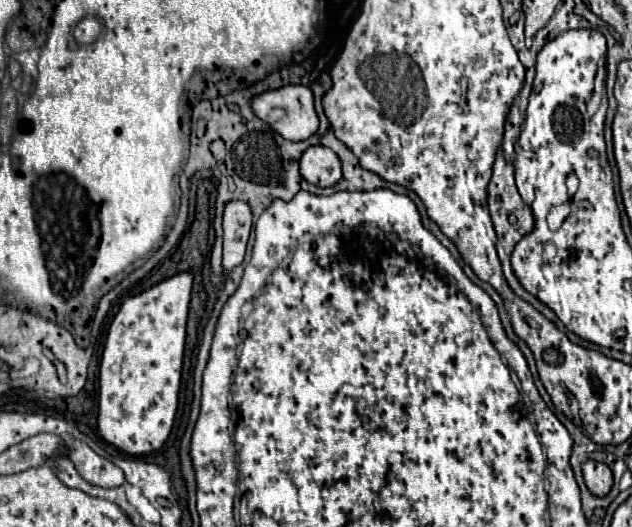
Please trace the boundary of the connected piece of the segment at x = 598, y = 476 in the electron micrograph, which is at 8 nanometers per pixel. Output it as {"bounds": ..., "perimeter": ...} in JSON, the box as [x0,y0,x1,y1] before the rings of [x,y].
{"bounds":[582,460,612,496],"perimeter":[[[586,460],[582,464],[582,474],[588,490],[596,496],[606,496],[612,488],[612,470],[606,464]]]}

